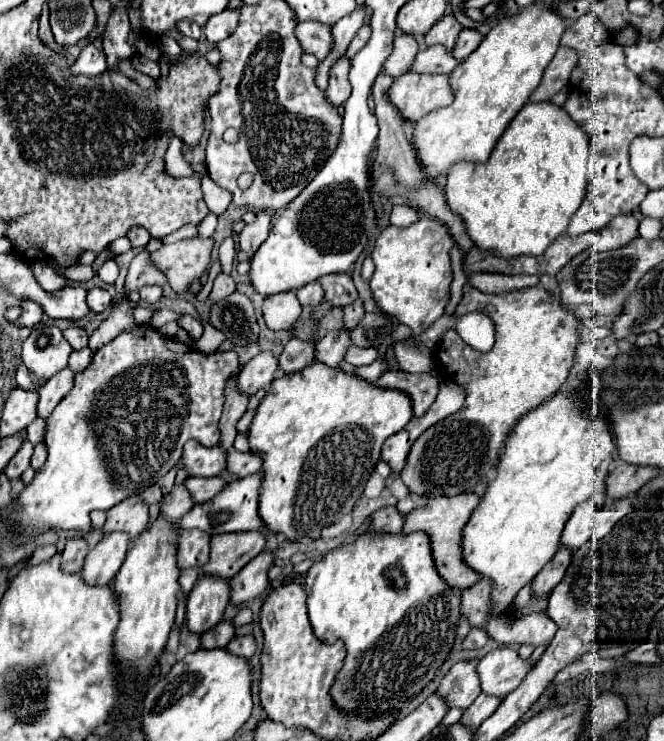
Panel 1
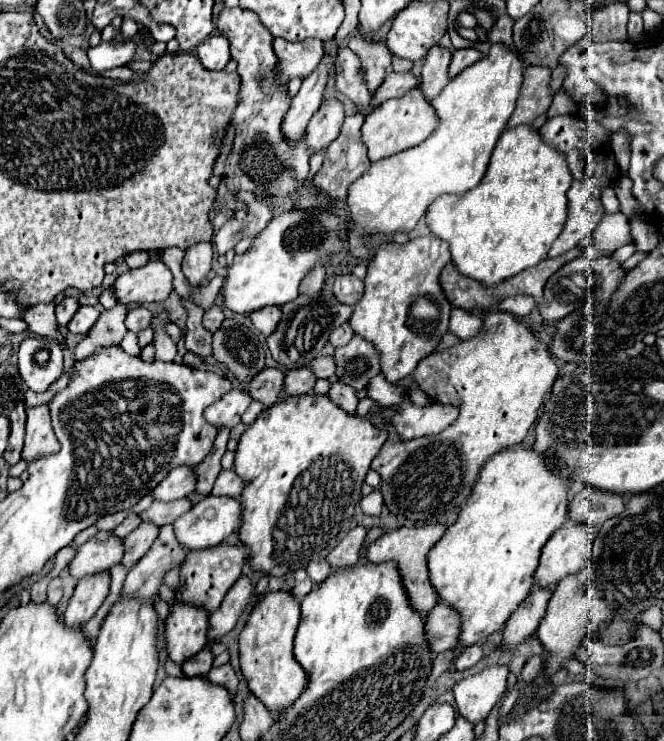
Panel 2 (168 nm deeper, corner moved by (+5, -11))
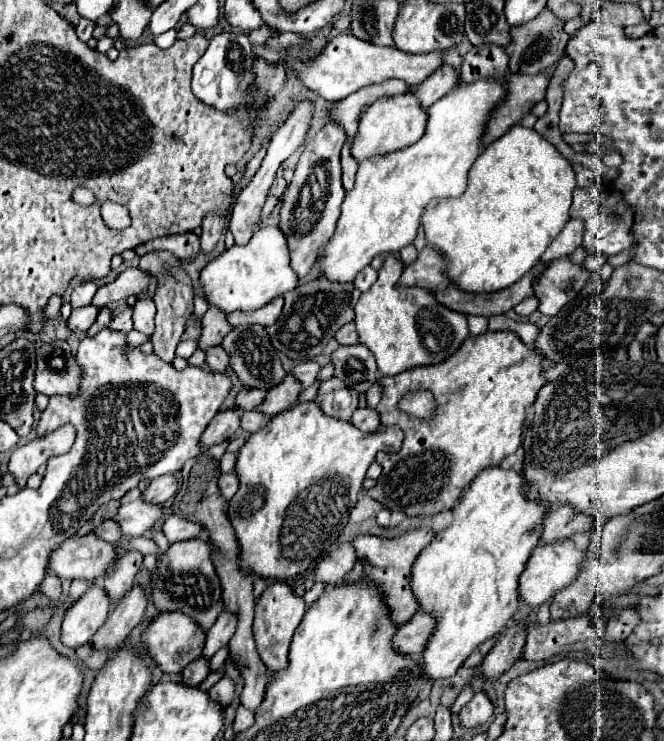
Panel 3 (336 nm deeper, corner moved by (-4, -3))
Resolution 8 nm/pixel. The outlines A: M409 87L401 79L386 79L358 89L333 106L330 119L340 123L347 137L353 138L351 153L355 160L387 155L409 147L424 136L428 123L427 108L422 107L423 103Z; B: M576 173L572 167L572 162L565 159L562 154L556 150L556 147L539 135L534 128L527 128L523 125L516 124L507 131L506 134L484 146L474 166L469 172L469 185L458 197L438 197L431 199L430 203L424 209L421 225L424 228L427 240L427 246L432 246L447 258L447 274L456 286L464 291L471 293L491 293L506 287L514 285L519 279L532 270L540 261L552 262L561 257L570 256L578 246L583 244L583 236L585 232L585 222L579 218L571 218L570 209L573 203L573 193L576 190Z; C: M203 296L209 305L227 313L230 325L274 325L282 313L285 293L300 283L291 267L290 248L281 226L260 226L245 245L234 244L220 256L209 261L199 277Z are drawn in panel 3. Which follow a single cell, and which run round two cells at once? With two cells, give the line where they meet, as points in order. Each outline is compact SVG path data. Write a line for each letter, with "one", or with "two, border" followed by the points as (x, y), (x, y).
A: two, border (409, 90), (378, 98), (359, 119), (353, 138)
B: two, border (570, 217), (543, 251), (541, 260)
C: two, border (284, 296), (277, 296), (254, 310), (236, 309), (227, 314)

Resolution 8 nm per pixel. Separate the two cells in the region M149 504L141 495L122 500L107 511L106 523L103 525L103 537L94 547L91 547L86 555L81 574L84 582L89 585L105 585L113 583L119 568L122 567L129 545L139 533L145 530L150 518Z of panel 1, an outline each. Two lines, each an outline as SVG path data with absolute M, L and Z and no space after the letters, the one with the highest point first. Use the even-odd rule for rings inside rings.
M141 495L122 500L107 511L106 523L103 525L103 533L122 531L130 538L136 539L139 533L145 530L150 518L149 504Z
M122 531L103 535L86 555L81 574L89 585L105 585L113 583L119 568L122 567L132 539Z

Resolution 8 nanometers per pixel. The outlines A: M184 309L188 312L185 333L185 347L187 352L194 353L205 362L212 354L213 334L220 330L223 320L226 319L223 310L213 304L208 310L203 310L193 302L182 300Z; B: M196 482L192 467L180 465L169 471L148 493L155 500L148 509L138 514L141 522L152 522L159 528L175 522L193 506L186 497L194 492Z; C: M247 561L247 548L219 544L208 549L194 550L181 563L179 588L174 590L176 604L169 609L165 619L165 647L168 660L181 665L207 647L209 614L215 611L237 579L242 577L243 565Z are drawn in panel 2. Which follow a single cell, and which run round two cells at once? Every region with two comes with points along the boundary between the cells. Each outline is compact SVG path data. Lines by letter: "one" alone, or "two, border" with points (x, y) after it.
A: two, border (204, 310), (201, 323), (212, 334)
B: two, border (185, 498), (167, 501), (155, 500)
C: two, border (176, 604), (191, 604), (204, 608), (209, 613)

